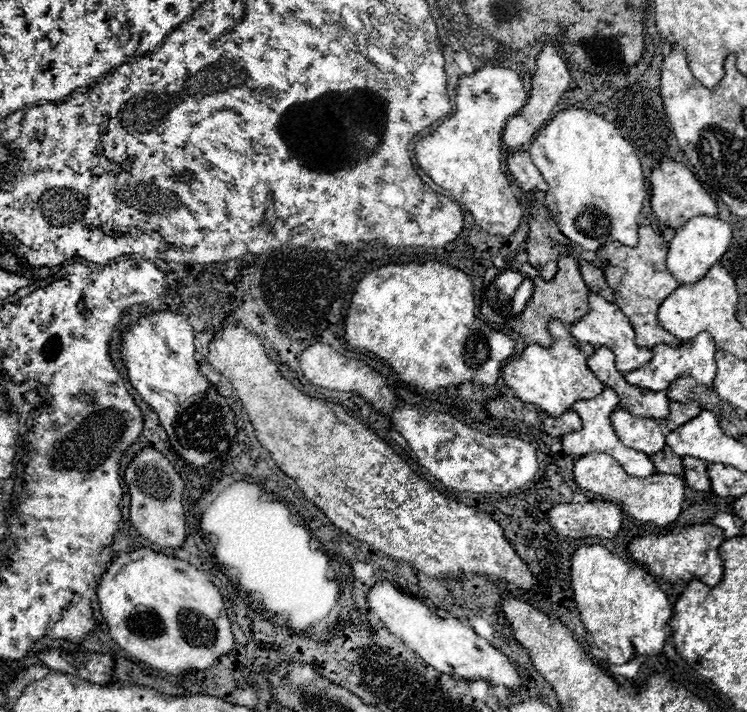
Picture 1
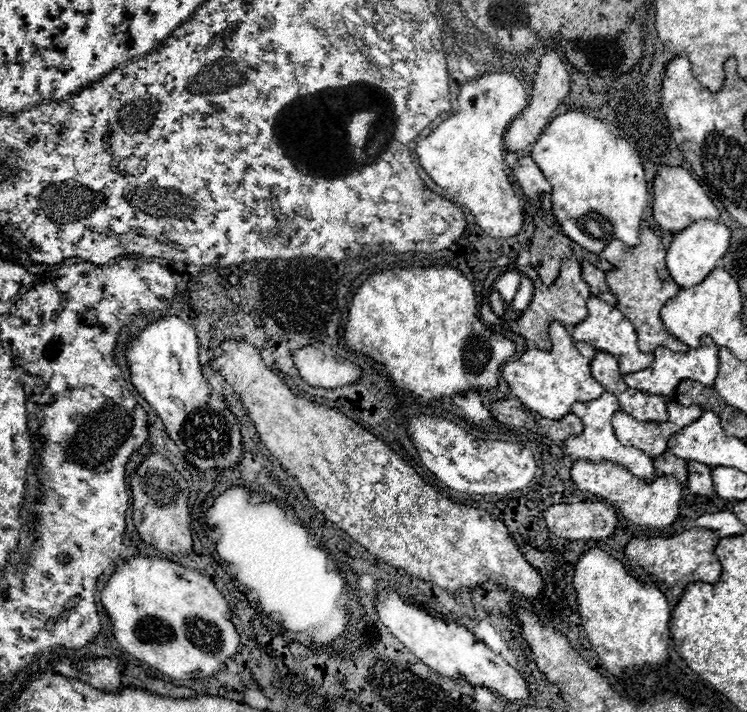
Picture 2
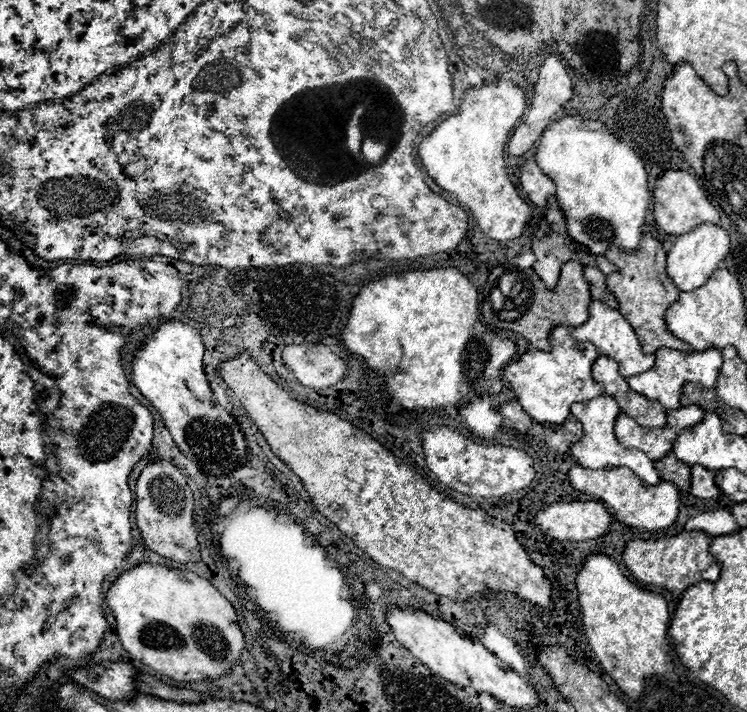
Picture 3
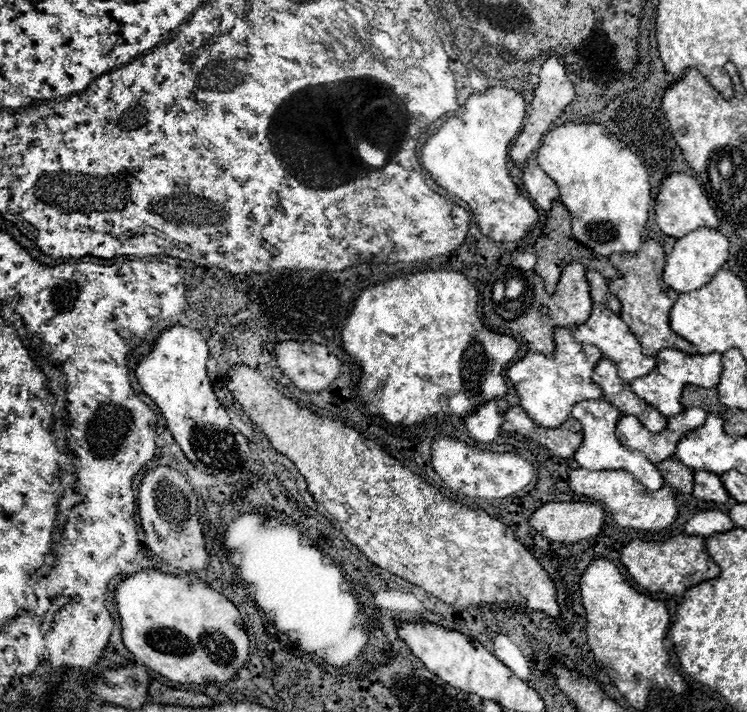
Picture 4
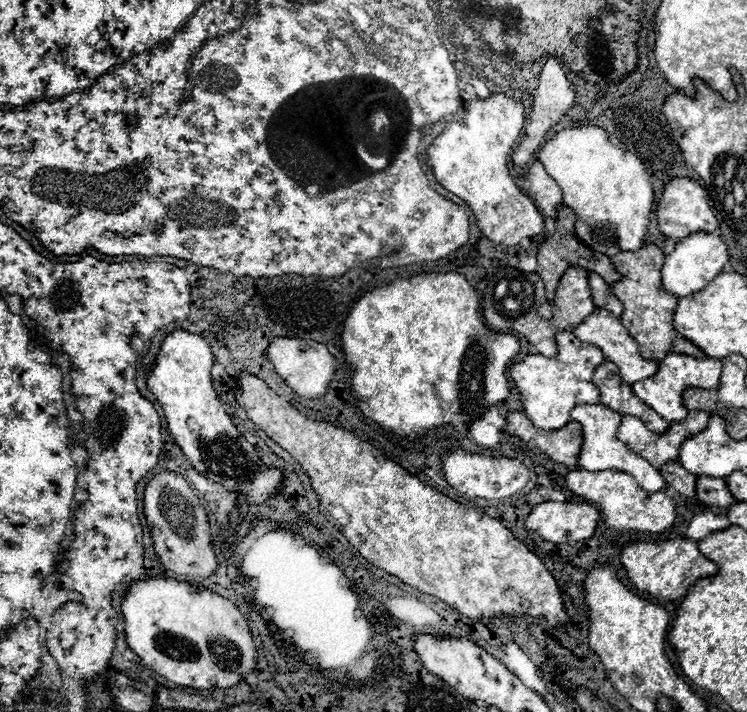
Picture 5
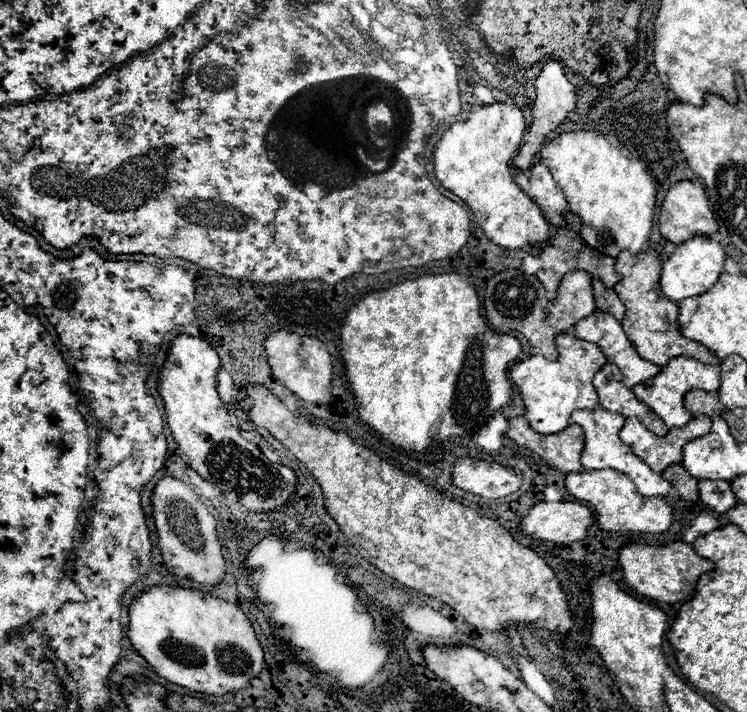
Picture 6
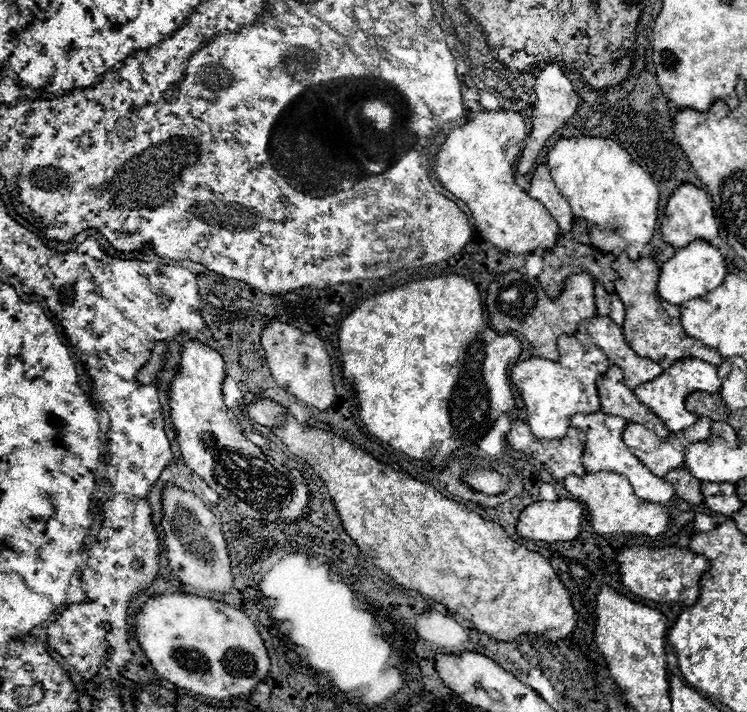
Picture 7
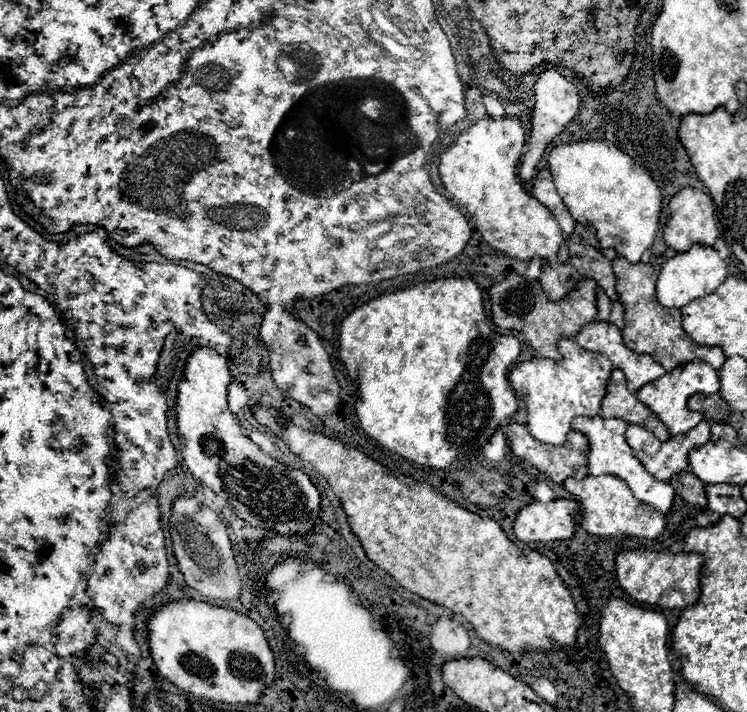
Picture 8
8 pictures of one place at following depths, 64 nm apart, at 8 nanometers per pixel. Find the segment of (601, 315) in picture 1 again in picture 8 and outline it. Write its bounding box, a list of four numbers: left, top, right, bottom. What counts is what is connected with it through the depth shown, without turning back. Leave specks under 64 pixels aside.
[576,322,666,392]

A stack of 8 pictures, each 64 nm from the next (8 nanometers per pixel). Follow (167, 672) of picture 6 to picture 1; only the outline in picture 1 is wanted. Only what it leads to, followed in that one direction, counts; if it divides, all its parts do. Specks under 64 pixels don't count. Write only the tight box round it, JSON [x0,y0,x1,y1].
[96,548,234,674]

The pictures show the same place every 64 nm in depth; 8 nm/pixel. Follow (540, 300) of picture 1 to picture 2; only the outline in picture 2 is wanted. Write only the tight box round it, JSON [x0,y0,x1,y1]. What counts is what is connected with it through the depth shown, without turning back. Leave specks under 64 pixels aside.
[506,260,590,350]

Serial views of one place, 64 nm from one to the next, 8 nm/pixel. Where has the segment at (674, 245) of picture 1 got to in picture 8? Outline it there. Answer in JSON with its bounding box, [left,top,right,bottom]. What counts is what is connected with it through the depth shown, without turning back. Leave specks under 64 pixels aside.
[656,244,728,308]

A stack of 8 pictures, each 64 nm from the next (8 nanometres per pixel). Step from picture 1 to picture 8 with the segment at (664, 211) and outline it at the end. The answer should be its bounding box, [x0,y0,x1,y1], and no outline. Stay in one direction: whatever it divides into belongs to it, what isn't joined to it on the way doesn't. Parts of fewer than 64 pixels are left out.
[664,188,720,252]

